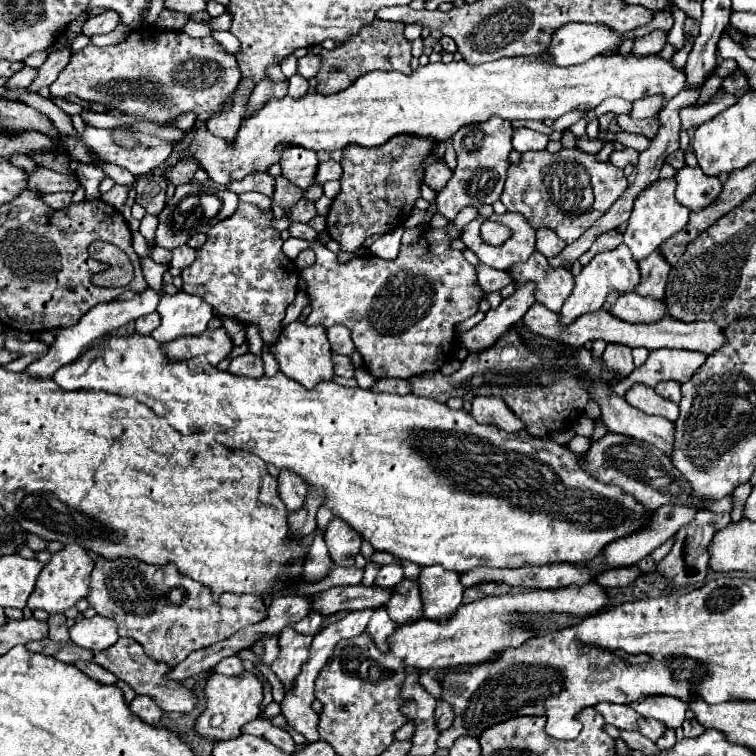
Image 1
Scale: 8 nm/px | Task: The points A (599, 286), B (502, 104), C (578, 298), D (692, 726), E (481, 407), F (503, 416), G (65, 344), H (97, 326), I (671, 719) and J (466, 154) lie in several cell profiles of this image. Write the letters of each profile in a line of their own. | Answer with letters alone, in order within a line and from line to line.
A C
B
D
E F
G H
I
J

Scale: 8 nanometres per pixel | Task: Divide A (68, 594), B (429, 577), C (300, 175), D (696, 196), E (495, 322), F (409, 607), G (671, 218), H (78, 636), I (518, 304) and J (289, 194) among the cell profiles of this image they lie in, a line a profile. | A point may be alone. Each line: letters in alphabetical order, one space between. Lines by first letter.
A
B
C
D
E I
F
G
H
J

